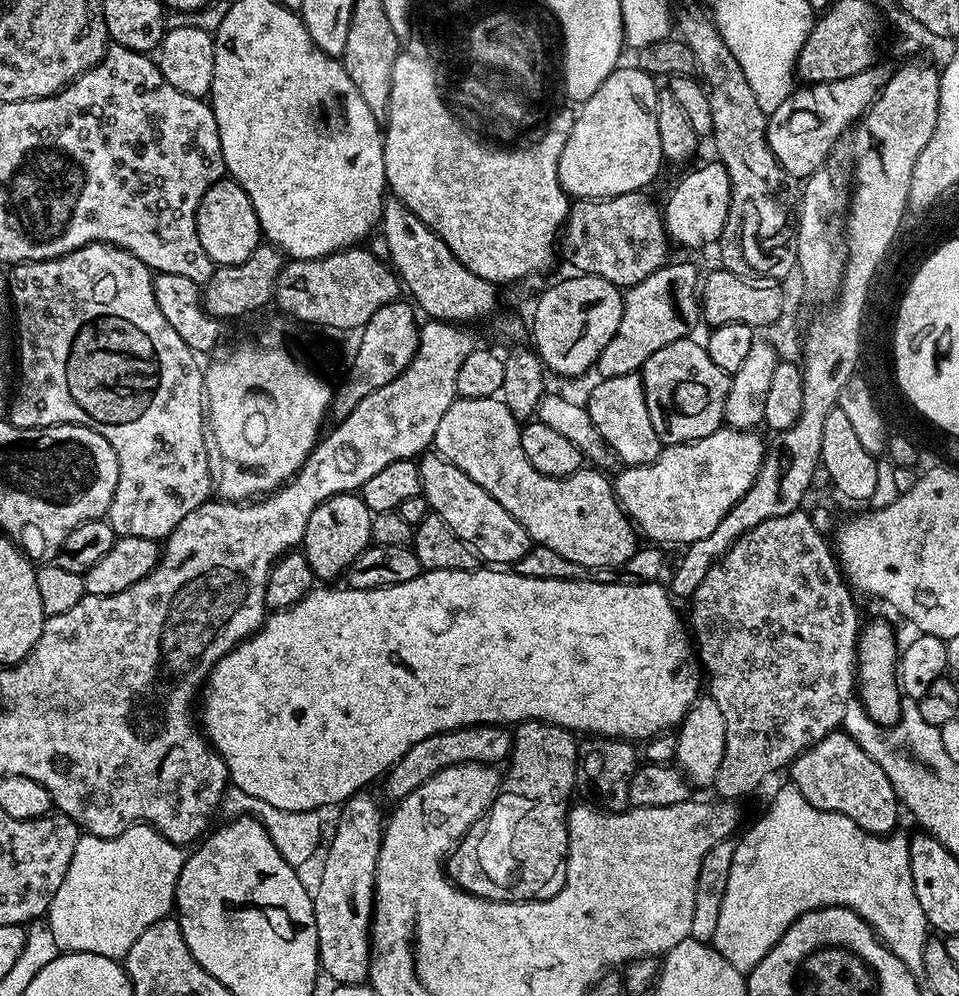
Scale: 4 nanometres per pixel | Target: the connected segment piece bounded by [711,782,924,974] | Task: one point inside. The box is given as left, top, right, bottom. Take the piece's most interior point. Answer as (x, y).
(797, 858)

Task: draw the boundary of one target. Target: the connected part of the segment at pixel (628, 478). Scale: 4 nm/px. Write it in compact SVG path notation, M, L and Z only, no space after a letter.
M721 426L717 432L701 440L661 447L654 462L625 467L624 473L618 478L615 477L616 500L637 529L652 539L649 541L660 546L687 546L698 542L698 538L706 538L706 534L712 533L718 527L718 522L722 522L722 518L726 518L728 511L746 494L746 490L750 490L766 451L766 440L758 433L760 432L756 430L740 431L729 426Z

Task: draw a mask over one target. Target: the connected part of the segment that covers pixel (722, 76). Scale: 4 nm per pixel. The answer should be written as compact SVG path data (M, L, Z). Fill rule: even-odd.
M692 4L689 8L682 9L681 12L677 11L674 20L678 25L678 28L680 24L680 32L678 32L679 39L684 41L694 56L694 66L696 67L695 75L699 77L704 87L708 90L708 97L710 98L710 115L714 118L710 143L716 147L716 152L720 155L717 156L719 163L723 164L726 174L730 178L730 186L732 187L732 193L730 194L730 210L728 211L728 217L724 223L724 233L720 235L718 241L720 256L724 259L723 267L727 269L727 271L732 272L735 276L742 276L745 278L767 278L772 282L780 282L776 280L782 279L783 276L790 275L791 272L793 275L794 269L796 268L796 225L798 223L798 216L794 211L794 200L792 204L792 188L788 185L788 183L790 183L790 177L788 173L784 171L784 167L776 161L774 154L768 145L768 116L762 110L762 106L758 106L758 102L754 98L754 90L750 90L750 82L746 82L746 74L742 74L742 66L738 66L738 58L734 58L734 54L730 54L730 46L726 46L726 42L722 38L720 31L716 29L716 24L712 21L711 15L709 15L705 9L703 12L698 5Z

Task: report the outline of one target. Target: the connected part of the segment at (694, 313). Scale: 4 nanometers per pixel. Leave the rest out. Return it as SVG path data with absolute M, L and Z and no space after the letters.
M669 262L654 274L650 274L650 278L642 278L642 282L627 289L623 293L622 322L618 322L618 330L614 330L614 338L610 338L610 342L603 348L602 354L598 354L594 369L595 375L598 374L597 377L600 380L605 380L606 378L618 378L622 374L640 372L644 367L646 358L650 358L650 354L662 350L662 346L670 346L670 342L678 342L691 337L696 323L699 325L702 320L698 295L701 284L701 273L696 273L694 265Z

